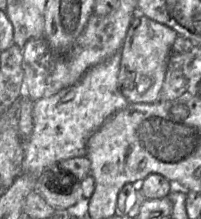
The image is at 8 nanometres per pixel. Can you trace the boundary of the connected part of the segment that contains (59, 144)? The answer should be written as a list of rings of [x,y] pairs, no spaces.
[[[121,50],[91,67],[74,85],[66,87],[50,97],[44,97],[33,102],[33,130],[30,138],[24,142],[22,173],[39,178],[44,171],[57,168],[60,161],[86,155],[89,138],[110,116],[125,109],[130,104],[119,91],[117,84],[120,61]]]

